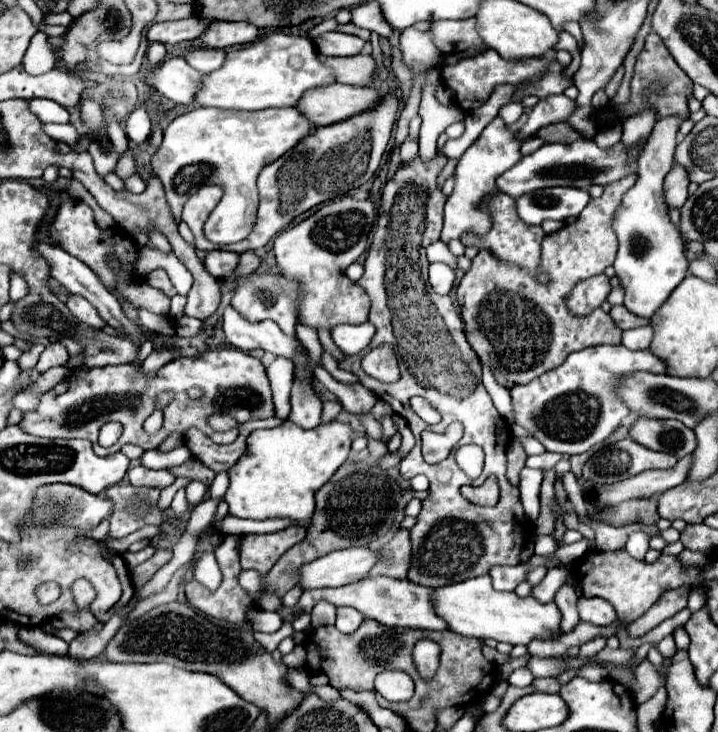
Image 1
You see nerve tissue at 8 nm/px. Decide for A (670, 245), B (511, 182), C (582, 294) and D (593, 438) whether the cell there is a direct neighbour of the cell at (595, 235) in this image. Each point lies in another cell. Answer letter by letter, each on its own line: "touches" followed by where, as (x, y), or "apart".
A: touches (615, 216)
B: touches (619, 179)
C: touches (571, 290)
D: touches (565, 359)

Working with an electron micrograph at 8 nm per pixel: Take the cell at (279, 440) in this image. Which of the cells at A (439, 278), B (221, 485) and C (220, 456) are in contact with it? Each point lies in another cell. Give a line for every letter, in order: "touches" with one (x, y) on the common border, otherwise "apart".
A: apart
B: touches (228, 485)
C: touches (246, 442)

